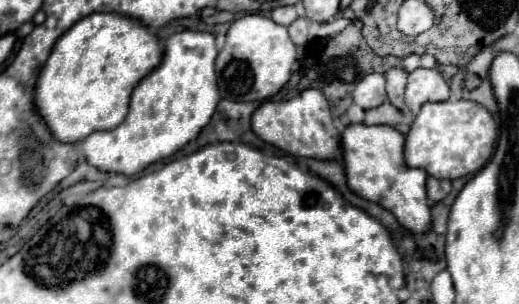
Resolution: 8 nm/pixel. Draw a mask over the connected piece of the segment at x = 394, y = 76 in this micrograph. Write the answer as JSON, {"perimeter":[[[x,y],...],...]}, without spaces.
{"perimeter":[[[396,66],[390,68],[386,72],[386,92],[388,92],[388,100],[398,108],[404,110],[404,88],[406,88],[406,72]]]}

